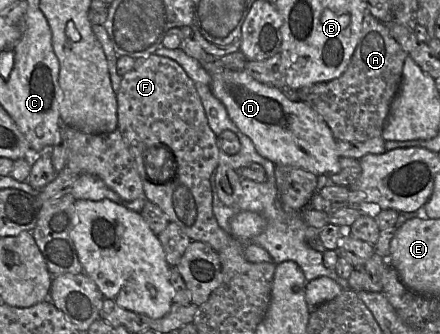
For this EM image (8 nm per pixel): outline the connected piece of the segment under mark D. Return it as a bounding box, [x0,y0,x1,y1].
[180,38,341,175]

